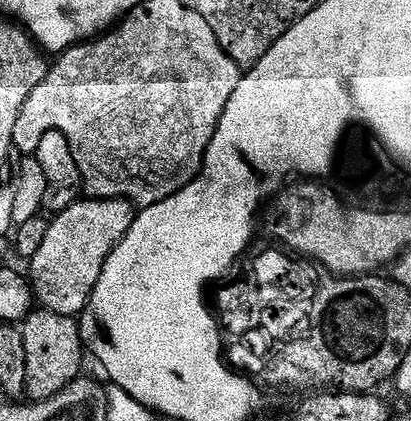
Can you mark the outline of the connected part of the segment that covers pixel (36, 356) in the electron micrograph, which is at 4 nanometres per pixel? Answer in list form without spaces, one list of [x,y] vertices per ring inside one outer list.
[[[43,309],[33,310],[22,324],[26,341],[27,398],[32,401],[49,399],[81,378],[80,366],[86,359],[86,344],[80,336],[80,324],[71,315],[59,315]]]

